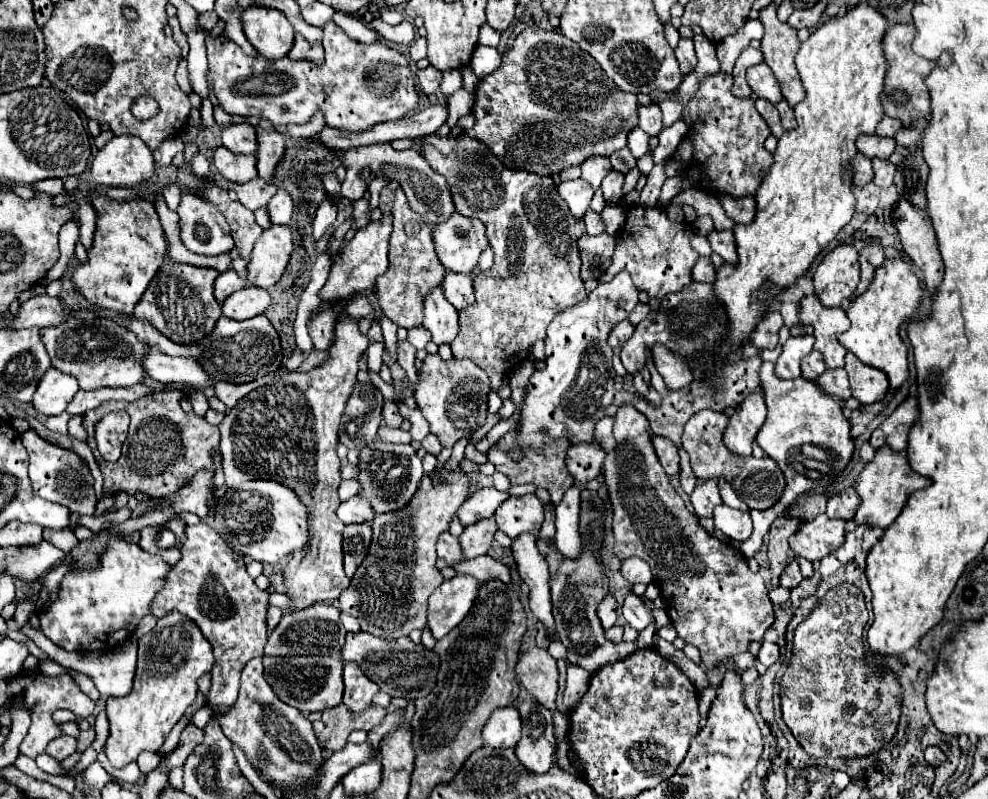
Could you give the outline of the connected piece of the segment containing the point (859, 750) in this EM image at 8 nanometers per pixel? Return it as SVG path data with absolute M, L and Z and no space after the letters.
M844 583L830 589L820 601L820 605L812 611L812 615L802 625L798 625L794 633L792 659L786 667L780 689L782 717L796 741L802 745L802 749L814 759L868 755L870 751L878 751L896 733L896 725L900 719L902 689L892 673L886 675L882 667L876 667L866 655L862 643L862 631L866 623L868 611L864 605L862 591L854 585Z

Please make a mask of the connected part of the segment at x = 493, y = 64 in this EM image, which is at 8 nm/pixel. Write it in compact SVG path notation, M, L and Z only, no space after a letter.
M480 45L474 51L474 57L470 61L470 67L476 73L476 77L482 79L482 77L494 73L500 67L500 63L502 63L502 59L500 59L500 53L496 49L486 47L486 45Z

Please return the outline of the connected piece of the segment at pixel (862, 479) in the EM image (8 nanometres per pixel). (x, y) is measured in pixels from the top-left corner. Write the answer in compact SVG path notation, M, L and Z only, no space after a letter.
M880 447L874 455L874 459L864 467L864 471L858 477L858 485L856 485L856 493L860 495L860 507L856 511L856 525L874 525L874 527L882 527L886 529L890 523L894 523L894 519L902 513L910 493L914 493L916 489L924 489L930 487L932 481L928 477L916 475L908 463L906 451L892 451L890 447Z

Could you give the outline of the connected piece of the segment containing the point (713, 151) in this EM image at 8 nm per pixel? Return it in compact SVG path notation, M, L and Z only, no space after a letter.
M718 73L714 77L708 77L700 83L700 89L696 91L694 99L688 103L682 119L692 123L688 129L688 137L694 141L694 161L700 169L700 179L712 189L712 191L724 191L732 197L746 197L756 195L756 187L760 187L760 179L764 177L764 171L772 165L772 153L766 151L764 141L770 135L768 125L764 119L760 119L760 113L754 107L752 99L736 99L730 93L732 87L732 75Z

